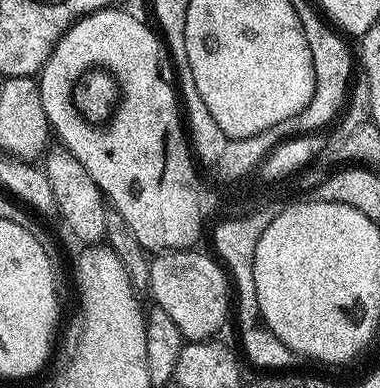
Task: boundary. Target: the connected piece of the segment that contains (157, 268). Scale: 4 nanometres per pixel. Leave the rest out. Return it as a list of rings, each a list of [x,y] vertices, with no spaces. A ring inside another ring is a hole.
[[[197,252],[163,253],[154,256],[149,263],[147,289],[149,293],[153,292],[152,304],[171,315],[186,342],[216,338],[225,316],[231,313],[231,281],[226,270],[212,256],[209,258],[207,254]]]

